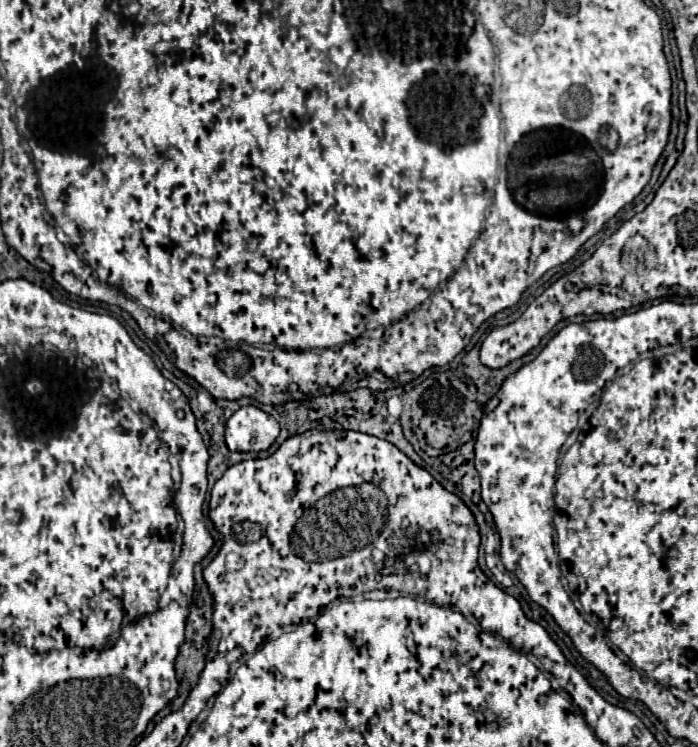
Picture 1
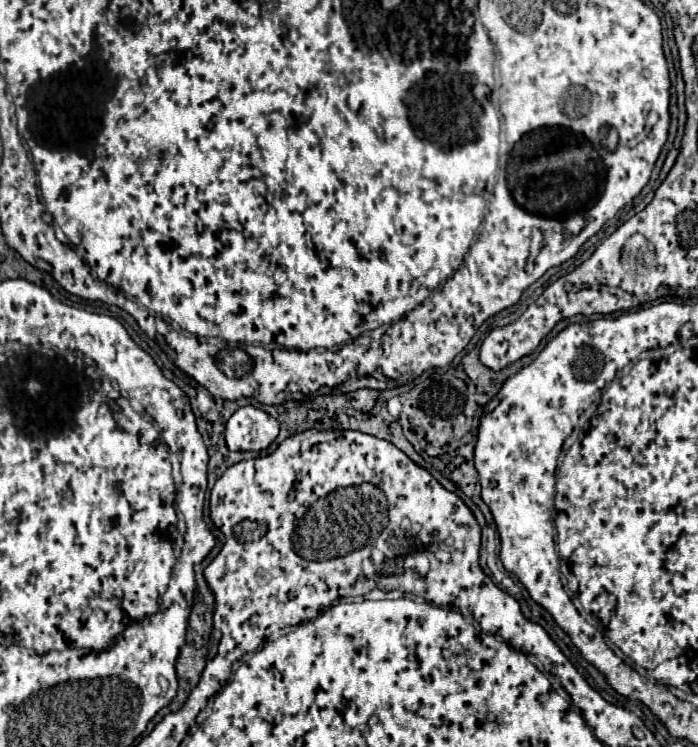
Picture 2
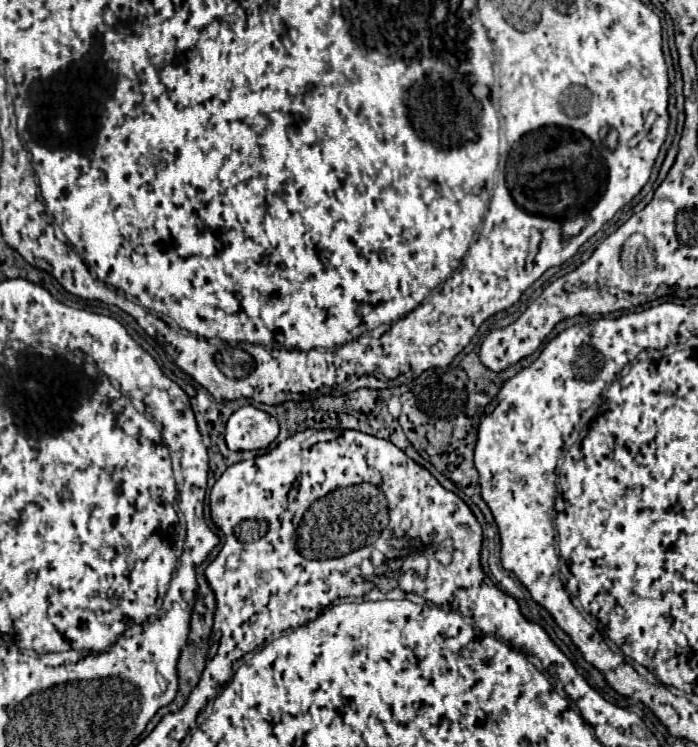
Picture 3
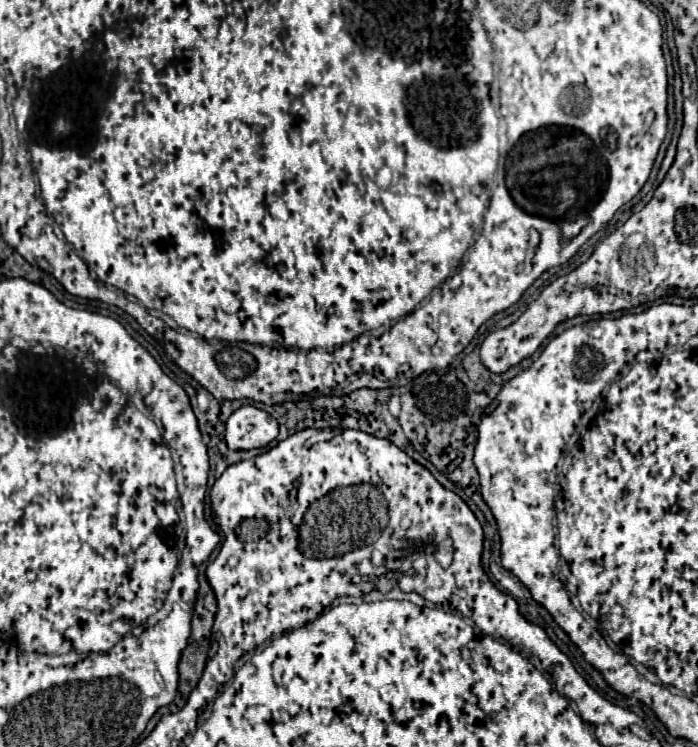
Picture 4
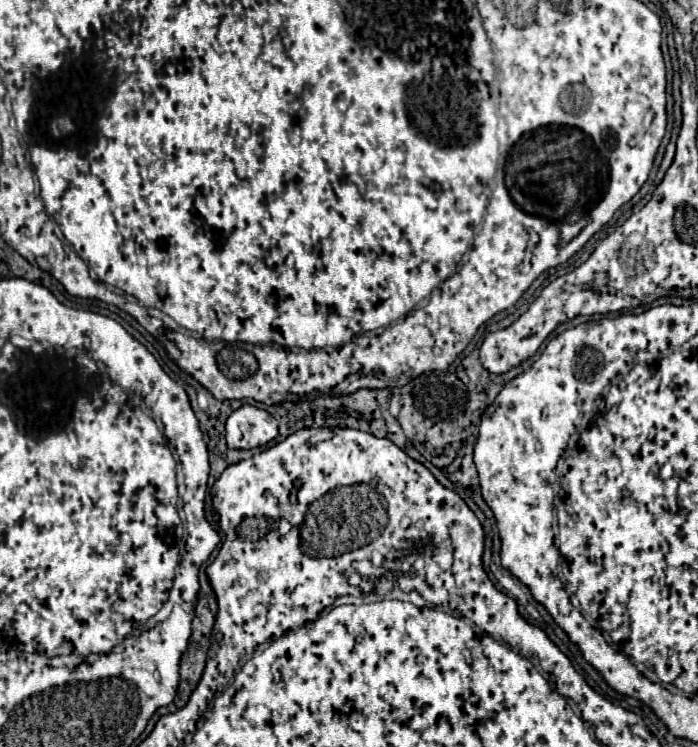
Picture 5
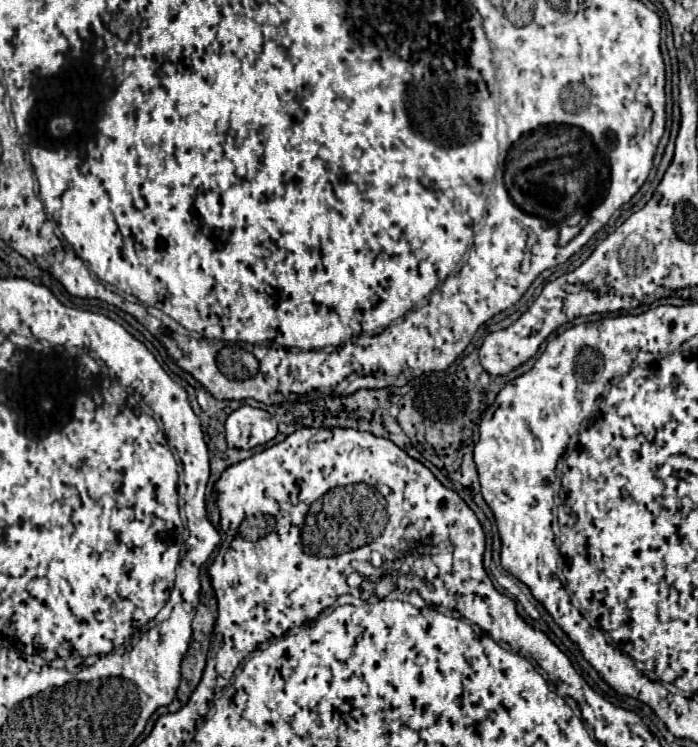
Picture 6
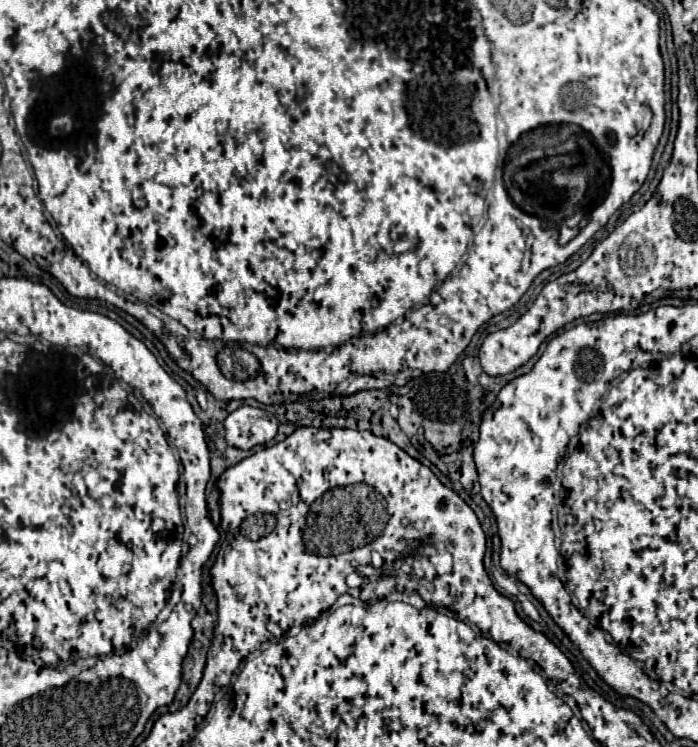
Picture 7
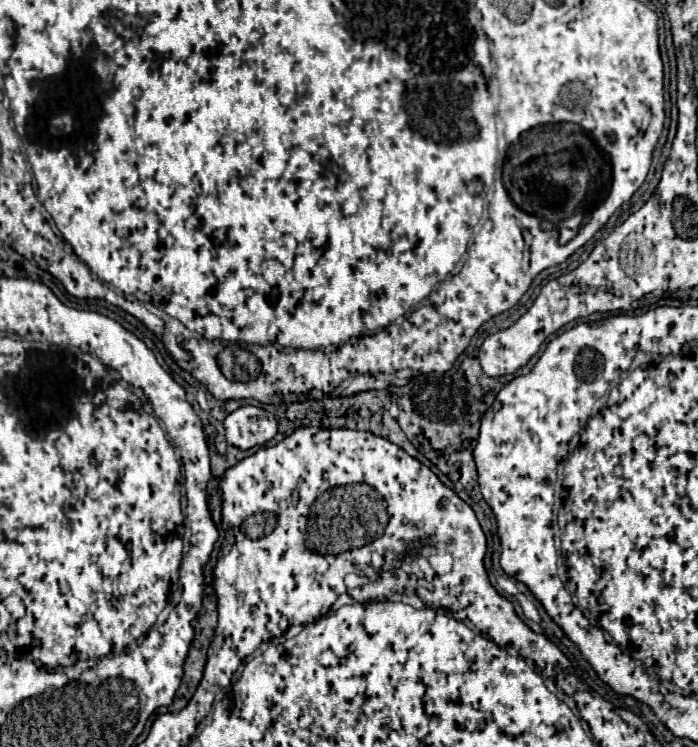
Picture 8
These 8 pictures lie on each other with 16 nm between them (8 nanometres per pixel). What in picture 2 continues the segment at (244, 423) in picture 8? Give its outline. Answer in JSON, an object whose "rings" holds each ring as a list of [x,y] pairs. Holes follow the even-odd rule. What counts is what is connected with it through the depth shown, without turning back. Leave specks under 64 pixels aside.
{"rings":[[[242,406],[226,422],[226,444],[230,450],[268,450],[278,436],[278,420],[256,406]]]}

